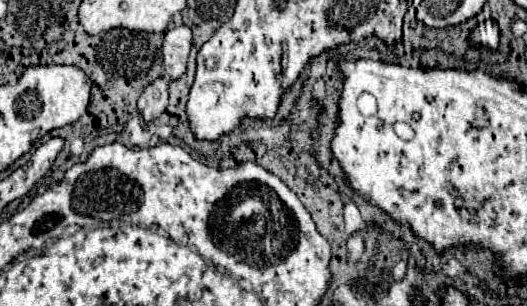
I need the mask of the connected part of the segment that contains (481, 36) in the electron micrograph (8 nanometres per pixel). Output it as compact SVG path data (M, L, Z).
M483 20L481 24L477 24L471 34L469 34L469 42L481 48L489 48L489 50L497 50L499 48L499 28L495 20Z

